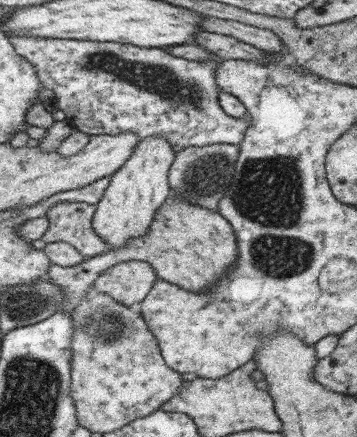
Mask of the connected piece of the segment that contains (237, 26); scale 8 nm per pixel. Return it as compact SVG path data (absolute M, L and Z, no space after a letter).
M208 16L203 17L201 29L206 32L233 37L264 52L284 53L284 45L279 40L279 37L267 29L244 25L244 23L238 23L234 20Z

